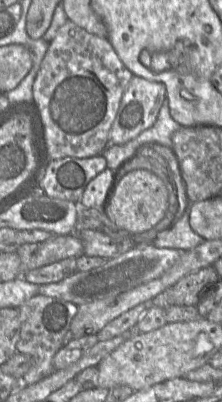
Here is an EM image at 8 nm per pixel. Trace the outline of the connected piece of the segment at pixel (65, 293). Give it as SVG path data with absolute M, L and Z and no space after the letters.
M153 244L140 247L133 246L133 248L127 252L107 259L103 265L97 268L88 271L76 271L59 282L39 285L39 294L72 302L77 306L107 297L115 297L143 283L160 277L177 262L185 251L186 250L171 248L157 248Z

